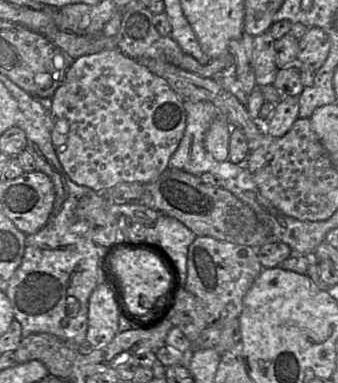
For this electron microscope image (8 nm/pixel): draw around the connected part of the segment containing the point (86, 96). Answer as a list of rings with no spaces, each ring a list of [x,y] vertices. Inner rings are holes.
[[[114,46],[73,59],[62,84],[47,102],[51,137],[63,169],[76,184],[105,193],[120,182],[146,184],[168,168],[186,127],[186,111],[167,82]]]

